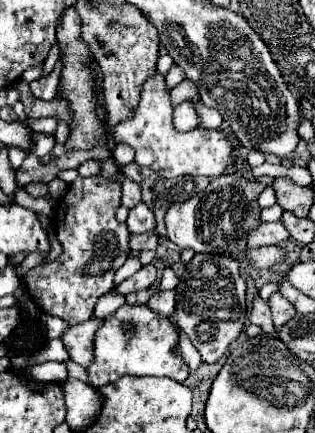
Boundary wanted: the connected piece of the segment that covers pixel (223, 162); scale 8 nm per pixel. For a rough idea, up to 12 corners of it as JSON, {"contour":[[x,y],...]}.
{"contour":[[164,74],[140,90],[116,144],[162,178],[216,178],[232,142],[200,126],[178,132]]}

